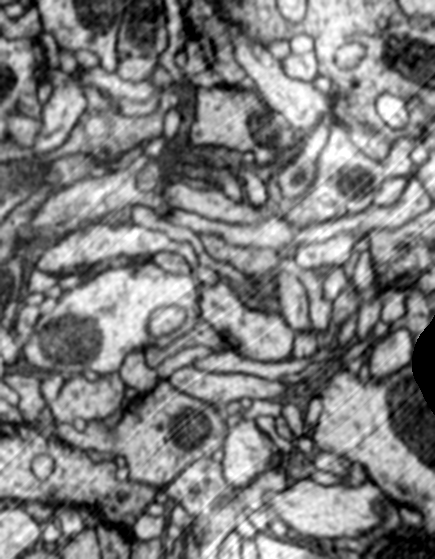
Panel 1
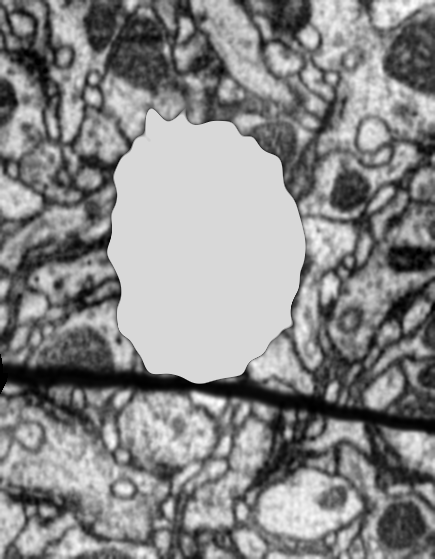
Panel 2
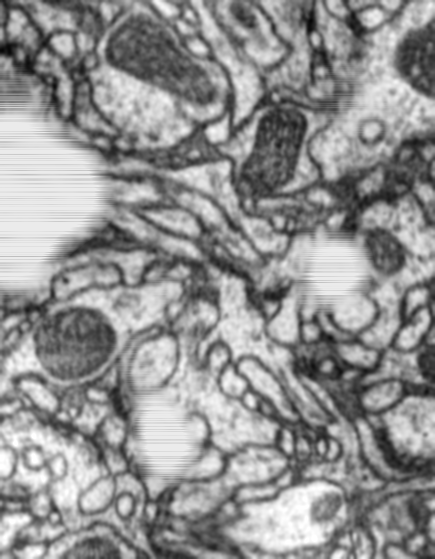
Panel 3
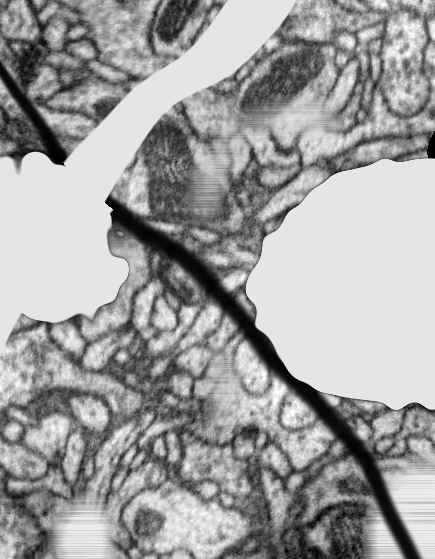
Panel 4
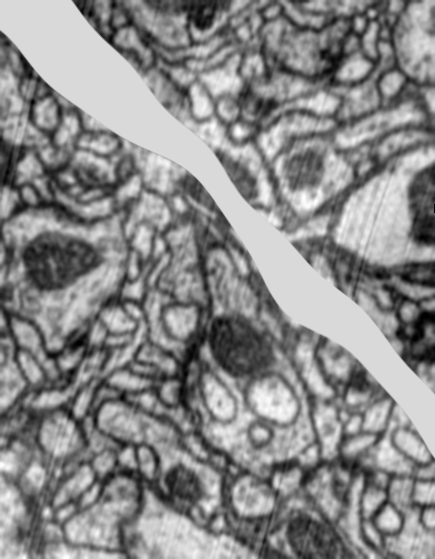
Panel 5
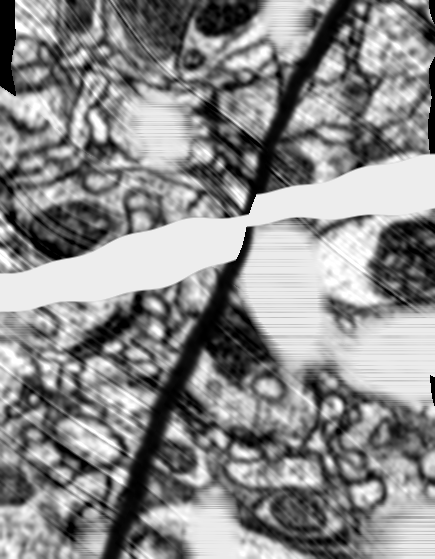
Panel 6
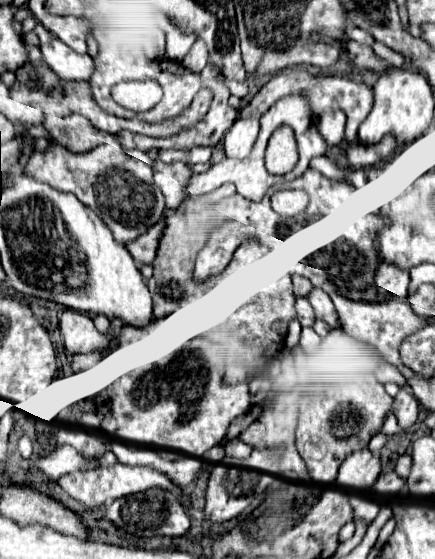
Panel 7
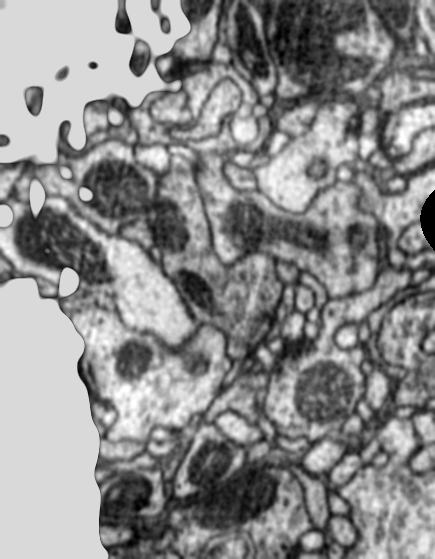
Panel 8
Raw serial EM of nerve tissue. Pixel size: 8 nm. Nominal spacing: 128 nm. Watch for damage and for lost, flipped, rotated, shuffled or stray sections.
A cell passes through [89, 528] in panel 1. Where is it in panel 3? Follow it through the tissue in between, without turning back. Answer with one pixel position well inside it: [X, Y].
[42, 530]

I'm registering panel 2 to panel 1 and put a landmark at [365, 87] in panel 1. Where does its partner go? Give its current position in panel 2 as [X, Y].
[372, 90]

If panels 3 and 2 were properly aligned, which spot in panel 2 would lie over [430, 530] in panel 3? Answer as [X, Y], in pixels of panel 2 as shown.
[430, 534]

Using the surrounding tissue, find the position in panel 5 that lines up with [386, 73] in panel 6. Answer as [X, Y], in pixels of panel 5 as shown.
[417, 72]

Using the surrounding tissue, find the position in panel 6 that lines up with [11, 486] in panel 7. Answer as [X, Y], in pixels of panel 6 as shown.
[429, 487]

